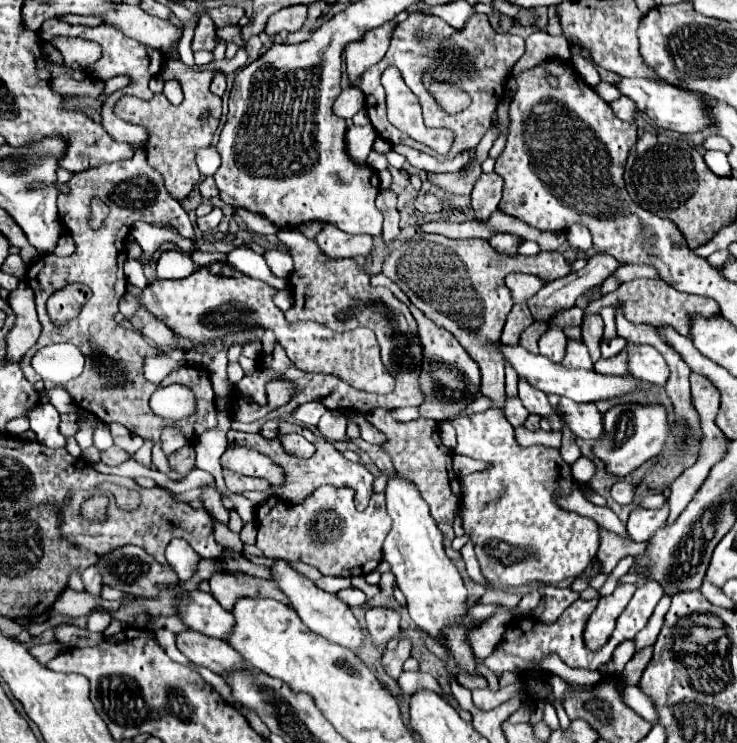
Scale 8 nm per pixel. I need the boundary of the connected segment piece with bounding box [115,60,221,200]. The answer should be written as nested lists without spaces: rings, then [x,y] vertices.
[[[181,60],[167,62],[163,66],[163,78],[165,80],[177,78],[183,84],[185,100],[179,106],[173,106],[161,94],[157,94],[147,102],[141,102],[139,98],[125,94],[115,104],[115,114],[129,124],[139,124],[147,130],[149,134],[145,142],[147,162],[151,164],[151,168],[161,172],[167,192],[171,192],[175,200],[183,200],[201,180],[195,156],[201,148],[207,148],[213,142],[213,134],[219,126],[219,116],[221,116],[221,98],[209,90],[213,72],[195,72],[189,66],[185,66]]]

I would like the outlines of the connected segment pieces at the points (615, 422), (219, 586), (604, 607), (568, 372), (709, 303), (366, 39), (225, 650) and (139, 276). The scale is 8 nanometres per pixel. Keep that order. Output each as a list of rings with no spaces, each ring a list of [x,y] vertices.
[[[617,404],[603,414],[605,436],[595,444],[595,456],[605,462],[607,472],[627,476],[651,458],[657,458],[669,436],[667,410],[661,404]]]
[[[227,570],[217,572],[209,578],[209,586],[211,586],[211,594],[215,596],[215,600],[227,610],[233,608],[233,604],[239,596],[273,598],[283,604],[289,604],[285,594],[279,592],[279,588],[275,588],[275,584],[271,584],[271,580],[249,576],[243,572],[227,572]]]
[[[619,584],[613,594],[599,598],[599,606],[591,614],[587,628],[583,632],[583,640],[587,648],[599,650],[609,640],[615,628],[615,620],[623,612],[623,608],[629,604],[635,588],[637,588],[635,584]]]
[[[495,342],[493,346],[503,356],[503,360],[513,366],[513,370],[517,372],[519,378],[527,380],[531,386],[535,386],[537,390],[541,390],[545,394],[565,396],[565,398],[571,398],[575,402],[597,402],[597,400],[603,400],[603,398],[617,398],[617,396],[637,388],[637,384],[633,380],[627,380],[627,378],[621,378],[621,376],[603,376],[603,374],[589,372],[589,370],[583,370],[583,368],[581,370],[565,368],[563,364],[555,364],[555,362],[547,360],[547,356],[529,352],[521,344]]]
[[[635,279],[631,282],[621,284],[615,292],[611,292],[603,296],[599,300],[591,302],[584,309],[584,316],[588,314],[599,314],[602,308],[611,306],[613,308],[623,308],[623,316],[627,316],[627,320],[631,320],[633,324],[671,324],[673,328],[677,328],[681,334],[689,336],[689,316],[693,314],[703,314],[703,316],[711,316],[719,312],[719,306],[715,300],[703,298],[703,296],[695,296],[695,294],[681,294],[681,292],[671,288],[661,279]]]
[[[387,22],[363,36],[359,42],[351,42],[345,48],[345,66],[347,66],[347,76],[351,86],[359,86],[359,80],[367,68],[377,64],[387,48],[389,48],[389,36],[395,28],[395,22]]]
[[[183,630],[175,634],[177,648],[195,664],[213,670],[215,674],[223,674],[227,670],[243,668],[243,656],[235,652],[225,640],[203,636],[201,632]]]
[[[127,258],[124,263],[124,273],[127,281],[133,283],[138,288],[143,289],[147,286],[147,279],[138,260]]]

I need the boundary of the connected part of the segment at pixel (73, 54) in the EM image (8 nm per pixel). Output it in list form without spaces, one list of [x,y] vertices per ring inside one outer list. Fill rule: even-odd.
[[[55,36],[53,40],[49,40],[49,44],[53,44],[65,58],[65,64],[73,70],[81,70],[81,68],[89,68],[93,66],[99,58],[101,58],[101,48],[99,44],[91,42],[91,40],[83,40],[83,38],[63,38],[63,36]]]

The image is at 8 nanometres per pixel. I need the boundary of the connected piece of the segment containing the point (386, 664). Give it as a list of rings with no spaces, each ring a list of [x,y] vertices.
[[[401,638],[399,640],[399,646],[395,650],[387,650],[381,658],[381,666],[385,668],[385,672],[397,680],[399,674],[403,672],[403,662],[409,658],[409,652],[411,652],[411,642],[407,638]]]

